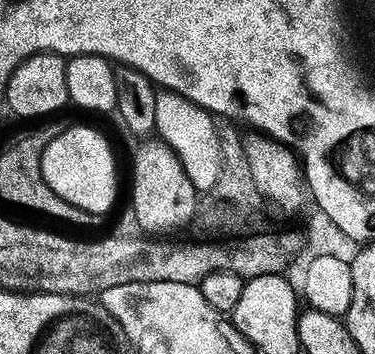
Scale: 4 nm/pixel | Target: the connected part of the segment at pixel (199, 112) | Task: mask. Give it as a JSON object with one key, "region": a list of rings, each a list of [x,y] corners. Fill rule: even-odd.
{"region":[[[161,91],[157,98],[156,129],[159,139],[174,150],[190,178],[190,182],[198,189],[215,189],[219,182],[220,154],[219,131],[213,113],[200,108],[192,100],[180,96],[177,92]]]}

